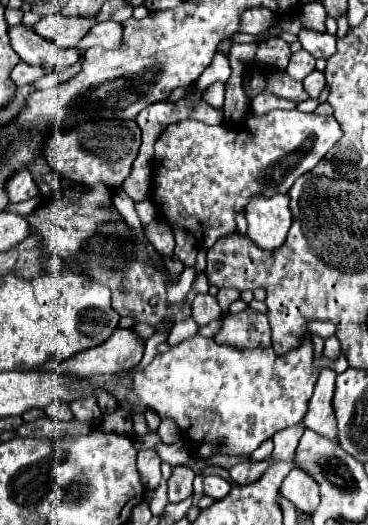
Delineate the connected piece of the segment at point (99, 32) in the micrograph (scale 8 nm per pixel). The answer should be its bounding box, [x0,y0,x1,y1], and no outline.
[78,20,124,50]

